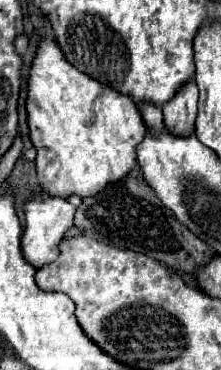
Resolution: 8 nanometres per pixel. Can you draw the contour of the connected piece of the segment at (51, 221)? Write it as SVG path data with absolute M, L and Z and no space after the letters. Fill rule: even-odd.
M35 194L23 204L23 210L25 210L25 232L21 238L21 252L23 252L23 258L31 266L41 268L59 256L59 242L63 240L65 230L73 226L75 208L65 198L57 198L49 194Z

